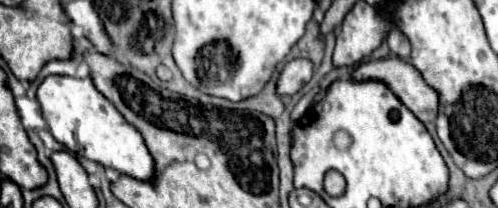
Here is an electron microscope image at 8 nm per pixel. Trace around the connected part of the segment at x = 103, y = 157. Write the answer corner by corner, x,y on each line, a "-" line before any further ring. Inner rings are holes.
51,75
47,77
39,89
37,89
37,101
41,103
41,109
43,109
43,117
49,125
49,131
51,135
61,143
65,145
67,151
73,151
75,153
75,139
77,139
77,153
85,159
91,159
91,161
97,161
101,163
103,167
109,167
109,169
115,169
119,171
121,175
129,175
133,179
139,179
139,181
151,181
155,177
155,161
141,137
141,133
137,133
137,129
133,129
133,125
129,125
125,121
125,117
121,117
121,113
117,113
115,105
107,99
107,97
101,97
101,93
97,93
97,87
93,85
91,79
75,79
75,77
59,77
59,75
-
69,133
75,135
75,139
69,139

